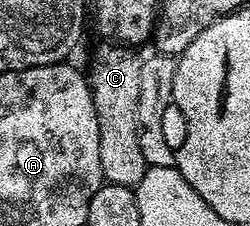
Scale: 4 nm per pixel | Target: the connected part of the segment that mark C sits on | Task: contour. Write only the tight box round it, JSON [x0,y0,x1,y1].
[89,40,148,188]

